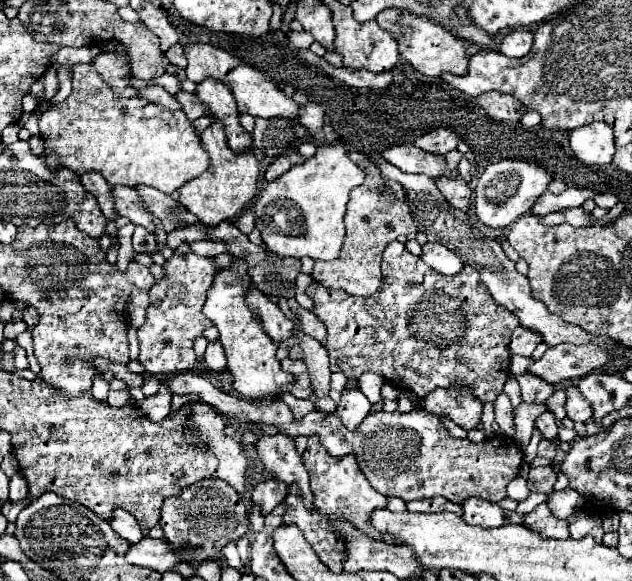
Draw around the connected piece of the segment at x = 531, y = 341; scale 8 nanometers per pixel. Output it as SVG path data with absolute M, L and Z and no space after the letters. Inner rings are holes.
M517 327L511 335L511 353L515 355L525 355L525 357L531 357L535 347L543 341L543 337L531 329L525 329L525 327Z

